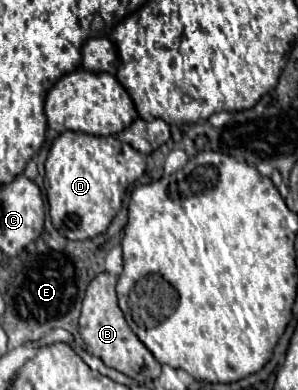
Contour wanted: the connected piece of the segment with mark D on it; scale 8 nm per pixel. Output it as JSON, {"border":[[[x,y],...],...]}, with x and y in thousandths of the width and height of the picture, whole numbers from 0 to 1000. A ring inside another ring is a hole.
{"border":[[[211,338],[171,374],[151,415],[151,487],[171,569],[232,615],[292,615],[346,600],[406,538],[426,482],[487,441],[480,400],[379,349]]]}

